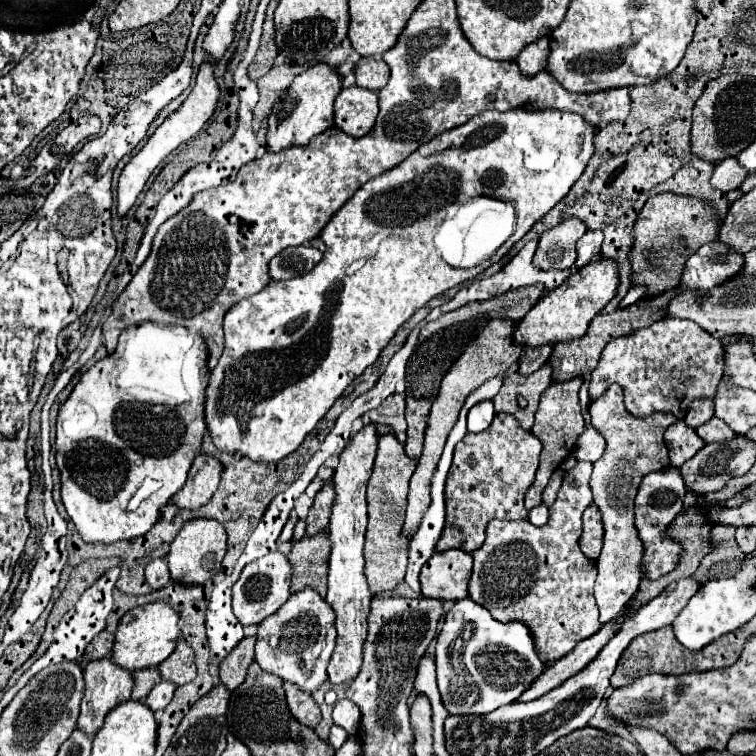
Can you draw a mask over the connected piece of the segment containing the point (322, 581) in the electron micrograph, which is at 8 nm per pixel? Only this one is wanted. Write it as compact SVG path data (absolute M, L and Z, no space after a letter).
M326 532L296 540L288 560L292 564L292 592L300 592L310 586L320 596L326 596L330 560L330 540L326 538Z

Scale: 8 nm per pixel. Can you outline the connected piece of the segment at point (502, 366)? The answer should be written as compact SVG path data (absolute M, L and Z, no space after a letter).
M508 318L490 320L490 324L484 326L476 334L474 342L470 342L470 346L466 346L466 350L458 356L458 362L454 362L454 366L450 366L450 370L446 372L446 378L442 378L438 398L434 400L432 410L428 414L428 432L424 436L424 450L422 450L422 456L418 458L418 466L416 466L416 470L412 474L412 480L410 480L406 526L404 526L404 536L406 538L414 536L414 532L418 530L418 524L422 520L422 514L430 506L430 478L432 478L432 474L436 470L436 464L438 464L438 458L444 450L446 436L458 420L458 412L464 406L466 396L474 388L482 386L486 380L494 378L494 376L504 376L504 372L520 360L522 346L518 346L518 342L514 342L514 328L516 328L516 324L510 322Z

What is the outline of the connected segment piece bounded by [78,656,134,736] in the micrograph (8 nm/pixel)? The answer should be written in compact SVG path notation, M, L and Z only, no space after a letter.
M110 656L102 658L102 660L94 660L88 662L88 666L84 668L84 680L86 680L86 692L82 698L82 710L80 710L80 718L78 718L78 728L86 734L96 734L102 724L104 724L104 716L118 704L130 700L132 688L134 688L134 678L130 670L122 670L122 666L118 666L116 662L112 662Z

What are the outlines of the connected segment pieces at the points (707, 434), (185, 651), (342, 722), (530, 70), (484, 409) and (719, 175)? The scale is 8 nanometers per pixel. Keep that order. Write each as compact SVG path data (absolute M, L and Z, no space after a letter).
M710 418L710 422L698 426L696 434L704 440L704 442L720 442L720 440L730 440L734 438L736 434L732 430L728 430L728 426L718 420L718 418Z
M178 640L178 646L162 666L158 666L160 676L164 680L170 680L178 686L190 682L196 678L196 662L194 662L194 650L186 644L186 640Z
M342 698L334 706L334 724L342 726L348 734L356 734L360 726L360 710L348 698Z
M540 38L532 44L528 44L520 56L516 58L518 66L520 66L520 72L524 76L534 76L538 72L542 72L546 68L546 60L548 60L548 54L550 54L550 48L548 48L548 38Z
M486 400L486 402L478 402L476 406L470 408L468 412L468 432L482 432L492 424L494 418L494 402Z
M726 158L726 162L718 162L714 168L714 176L712 176L712 186L718 188L720 192L730 192L742 186L744 178L746 178L746 170L742 170L738 158Z

